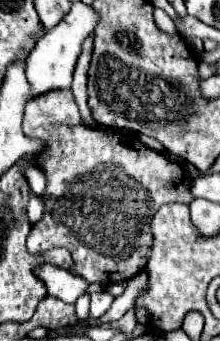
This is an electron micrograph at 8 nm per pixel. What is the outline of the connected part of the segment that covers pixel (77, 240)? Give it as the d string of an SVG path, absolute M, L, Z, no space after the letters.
M53 90L35 100L29 100L23 116L23 132L25 136L39 138L43 142L41 156L37 156L37 168L47 178L45 192L41 194L43 202L47 204L47 212L31 228L27 236L27 248L29 252L43 252L65 246L73 256L73 266L69 272L81 276L89 284L99 282L109 286L115 282L125 282L135 274L139 274L147 266L151 256L153 214L163 204L169 202L185 202L185 204L193 202L193 194L189 192L191 178L181 164L171 162L167 156L143 146L141 142L129 140L119 132L83 126L71 90Z

